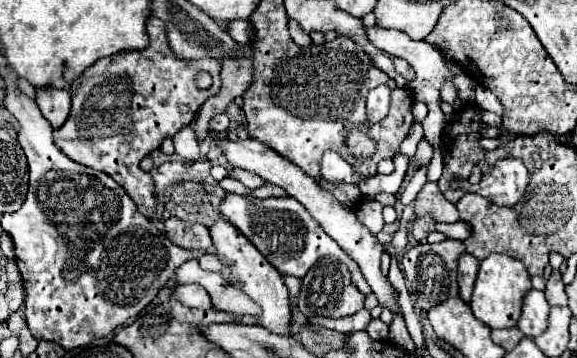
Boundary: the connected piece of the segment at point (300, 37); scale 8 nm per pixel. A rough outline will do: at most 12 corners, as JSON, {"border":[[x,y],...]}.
{"border":[[289,20],[289,32],[299,46],[311,44],[295,20]]}

